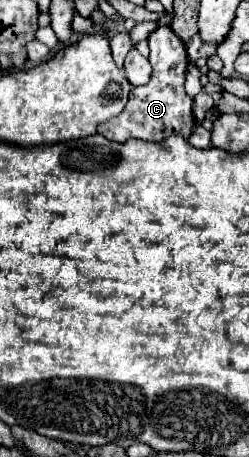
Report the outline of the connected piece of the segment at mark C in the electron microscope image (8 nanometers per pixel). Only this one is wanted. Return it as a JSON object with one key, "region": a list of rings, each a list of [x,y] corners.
{"region":[[[161,24],[155,32],[149,34],[149,62],[153,66],[151,80],[145,86],[137,86],[129,94],[129,102],[125,110],[115,116],[109,122],[103,122],[99,126],[99,134],[105,136],[107,140],[115,142],[125,142],[129,138],[137,140],[149,140],[149,142],[161,142],[167,136],[181,134],[185,140],[191,136],[193,126],[195,126],[195,116],[191,112],[193,100],[185,92],[185,72],[187,72],[187,52],[185,44],[179,40],[179,36],[171,30],[171,26]]]}

